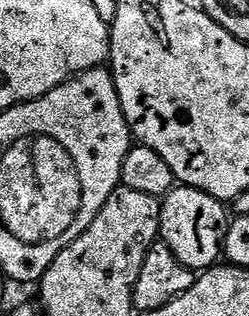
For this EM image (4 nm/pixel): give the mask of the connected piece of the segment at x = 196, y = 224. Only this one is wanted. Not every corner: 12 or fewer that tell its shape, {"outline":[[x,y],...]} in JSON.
{"outline":[[182,184],[159,238],[191,270],[220,261],[228,207]]}

